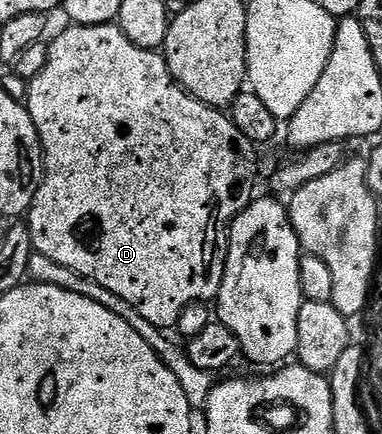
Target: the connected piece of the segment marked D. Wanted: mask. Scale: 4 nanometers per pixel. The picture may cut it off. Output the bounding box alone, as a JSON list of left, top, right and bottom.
[27,25,258,328]

